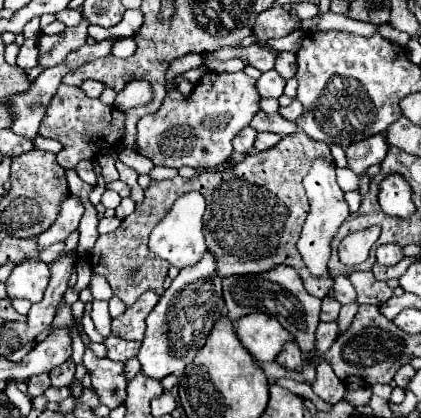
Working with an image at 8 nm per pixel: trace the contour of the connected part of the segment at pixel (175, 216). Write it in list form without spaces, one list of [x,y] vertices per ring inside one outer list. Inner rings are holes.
[[[188,192],[184,196],[180,196],[174,202],[174,208],[170,210],[170,214],[152,230],[150,234],[150,250],[168,260],[172,266],[176,268],[186,268],[186,266],[194,266],[202,260],[202,256],[206,254],[206,244],[204,244],[204,234],[202,234],[202,214],[204,214],[204,198],[198,192]]]

